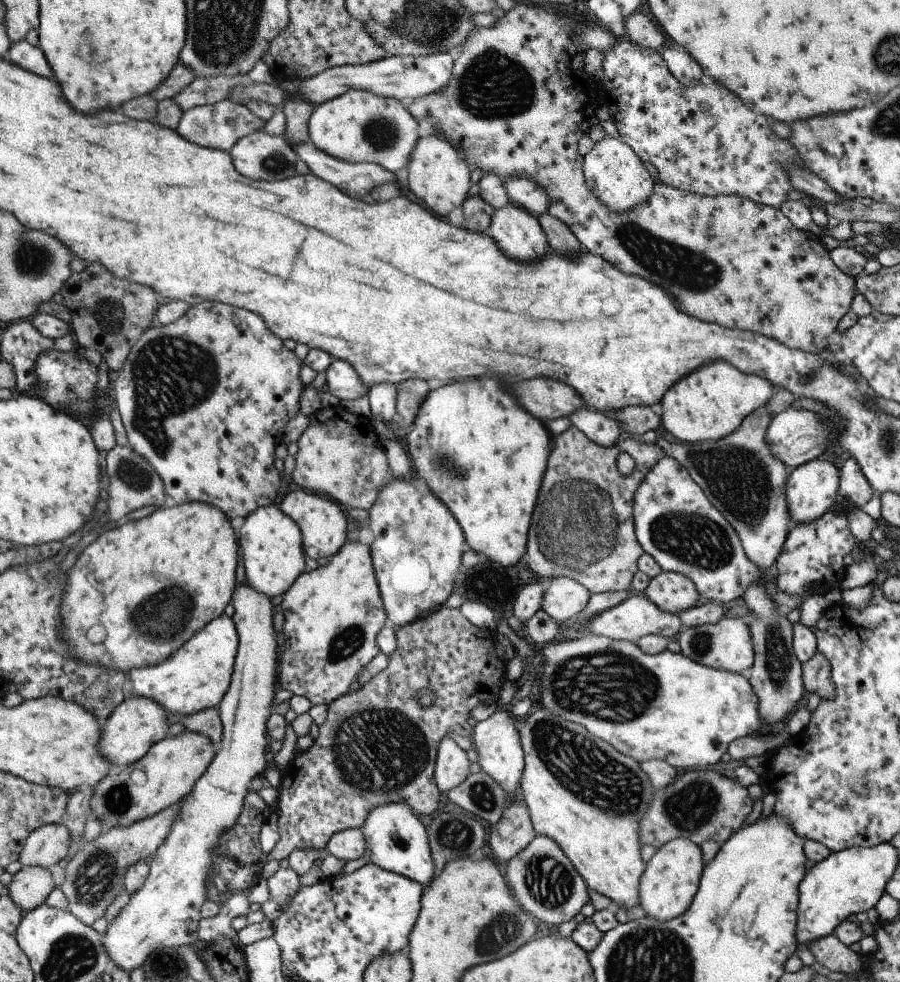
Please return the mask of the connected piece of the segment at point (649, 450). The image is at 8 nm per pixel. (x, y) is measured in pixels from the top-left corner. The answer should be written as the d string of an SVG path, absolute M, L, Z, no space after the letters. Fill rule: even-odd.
M575 425L552 438L554 448L548 458L546 474L538 494L538 504L528 532L528 548L525 554L529 568L539 577L572 578L586 586L592 594L630 590L632 578L639 570L638 559L643 553L634 530L634 494L646 474L652 470L652 466L667 454L657 443L646 444L636 436L618 439L614 446L605 448L590 440ZM620 452L626 452L634 459L634 472L629 476L623 476L618 471L616 462Z

